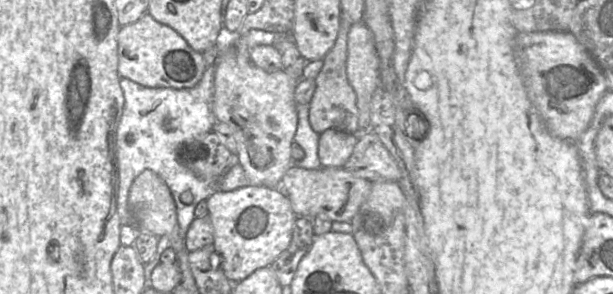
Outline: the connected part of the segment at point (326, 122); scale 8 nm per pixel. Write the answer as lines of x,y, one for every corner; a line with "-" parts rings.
341,19
340,29
331,50
322,59
323,66
314,78
316,88
309,103
308,120
311,128
318,134
336,129
345,133
357,133
359,118
357,98
354,89
347,79
347,37
352,24

